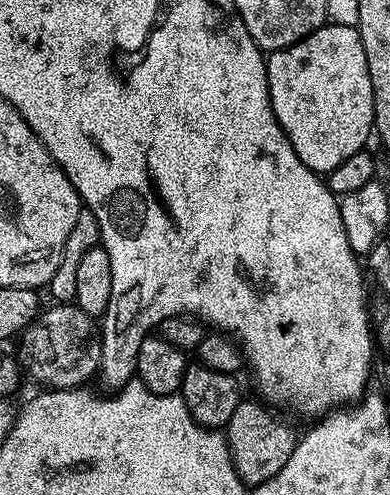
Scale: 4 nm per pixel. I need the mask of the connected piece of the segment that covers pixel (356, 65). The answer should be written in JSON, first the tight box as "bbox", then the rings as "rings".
{"bbox":[266,24,374,174],"rings":[[[343,24],[322,25],[300,42],[281,48],[266,56],[266,73],[272,110],[278,125],[284,130],[296,158],[319,174],[329,174],[340,166],[340,162],[352,158],[352,154],[363,151],[372,140],[374,115],[372,114],[372,82],[368,78],[368,62],[364,59],[364,46],[355,26]]]}

